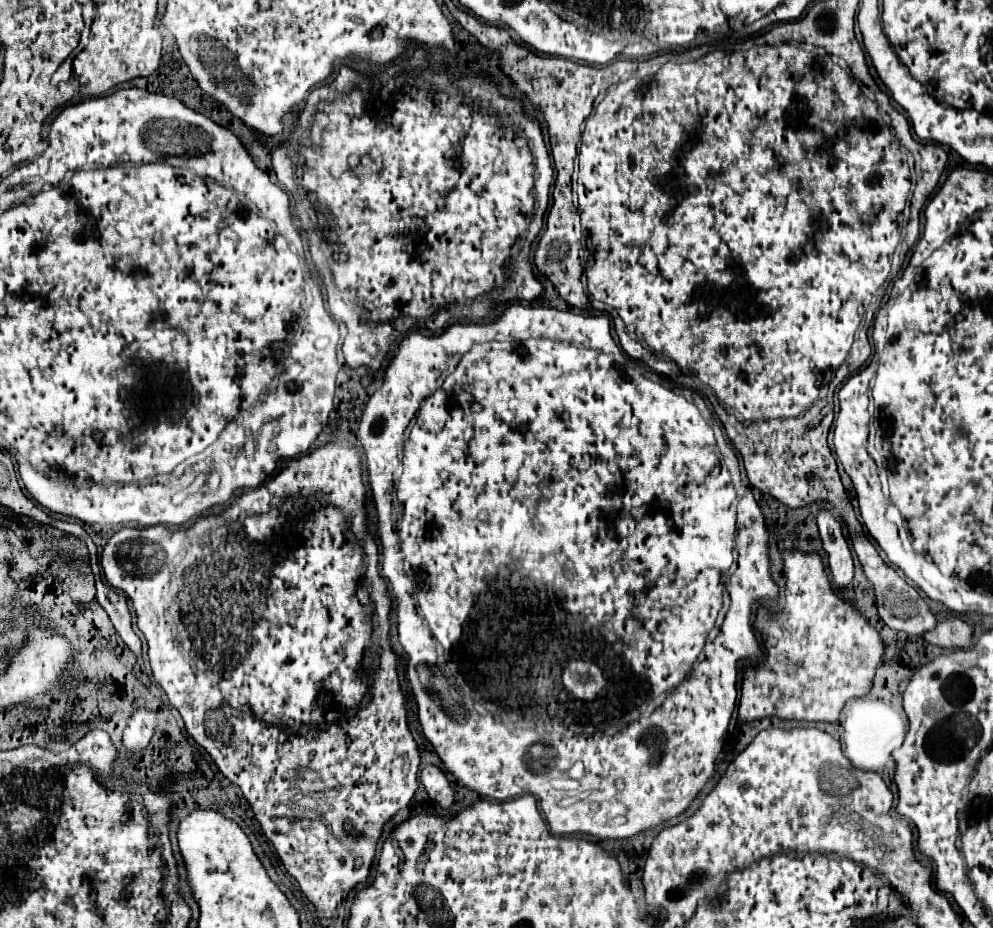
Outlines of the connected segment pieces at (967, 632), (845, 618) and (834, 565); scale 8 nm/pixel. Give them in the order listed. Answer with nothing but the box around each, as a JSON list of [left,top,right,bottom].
[[923,618,973,648],[754,550,885,722],[817,508,853,588]]

